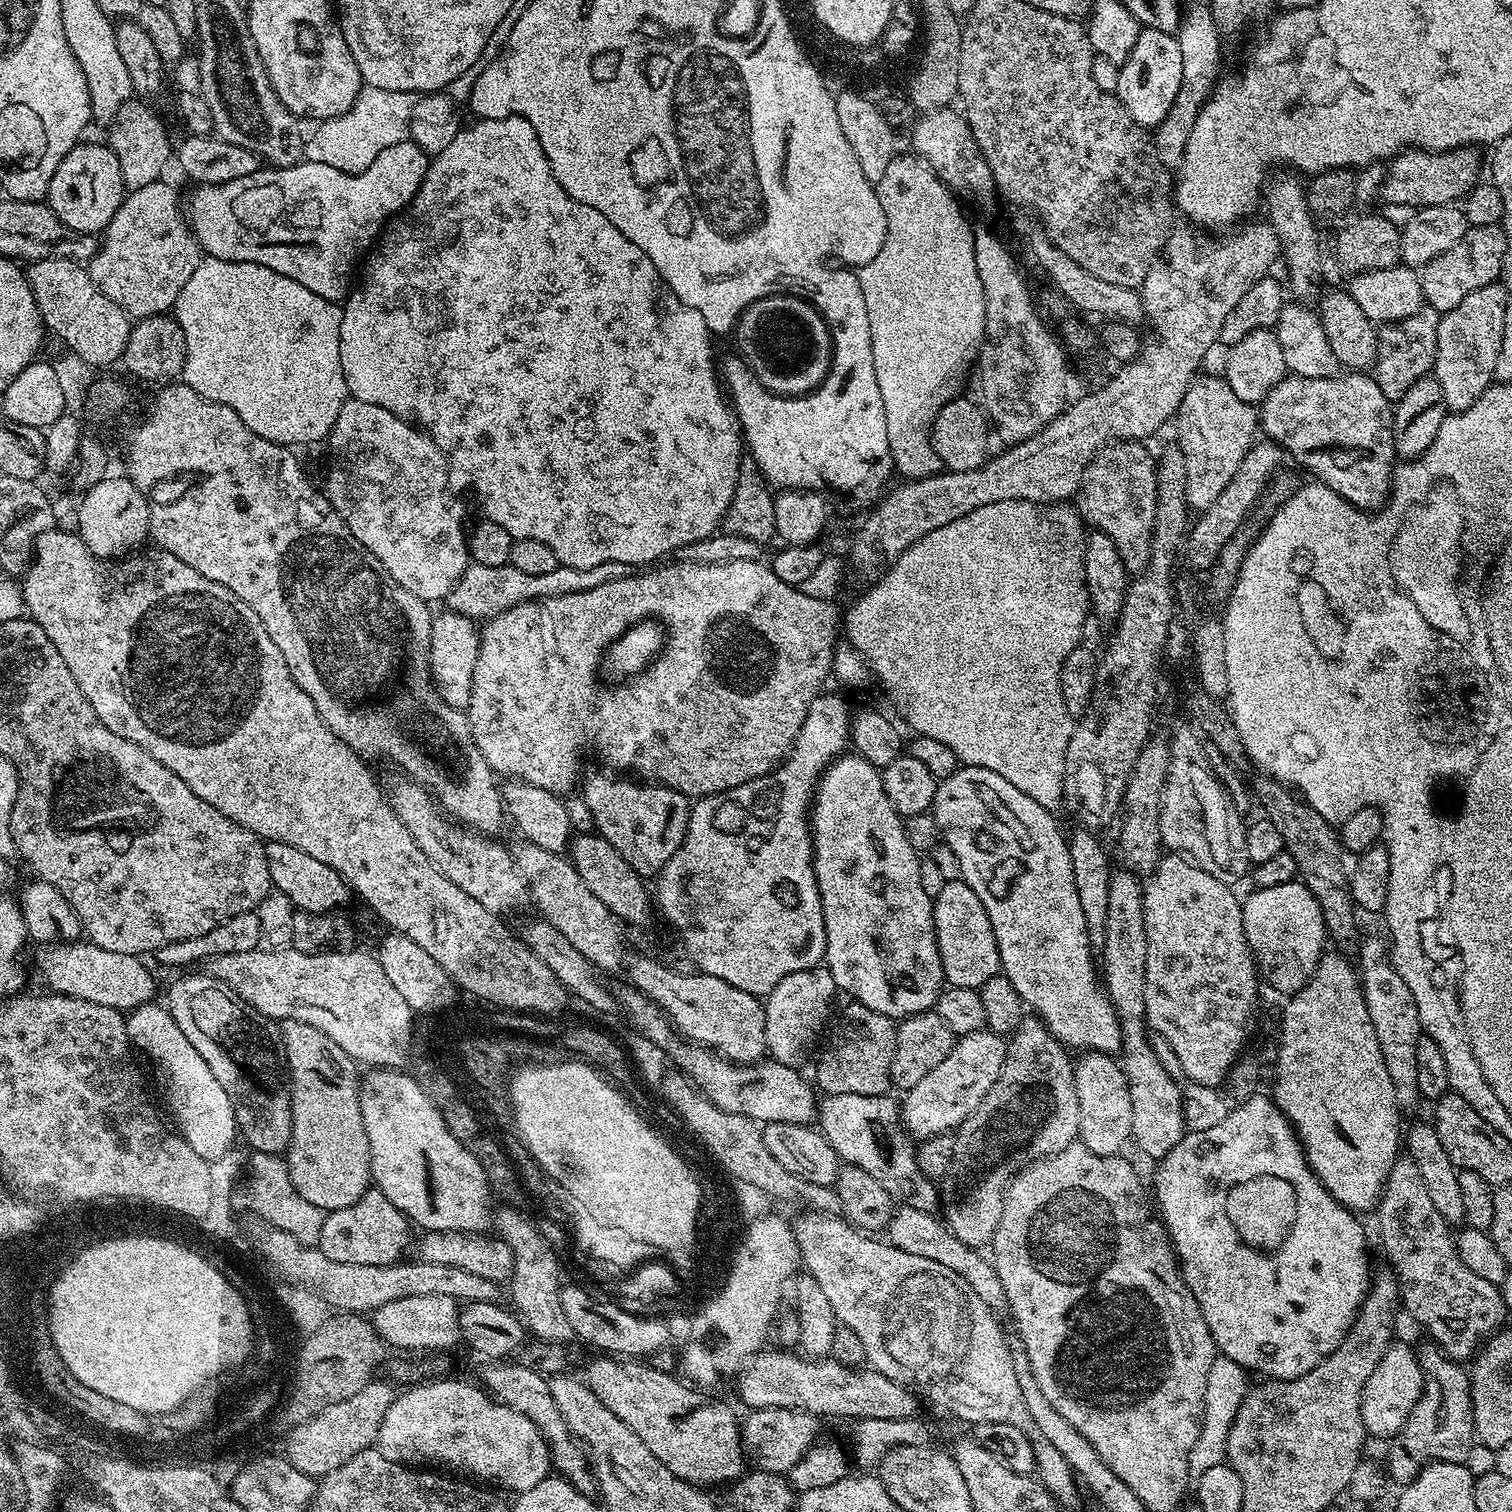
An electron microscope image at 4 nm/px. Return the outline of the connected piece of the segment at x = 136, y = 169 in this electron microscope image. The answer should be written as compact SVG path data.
M138 98L127 99L107 129L106 143L118 158L123 182L129 191L159 179L172 156L172 142L169 142L161 120L144 104L147 103Z

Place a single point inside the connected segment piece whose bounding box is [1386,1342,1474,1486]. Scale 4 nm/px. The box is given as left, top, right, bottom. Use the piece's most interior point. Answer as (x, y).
(1440, 1427)

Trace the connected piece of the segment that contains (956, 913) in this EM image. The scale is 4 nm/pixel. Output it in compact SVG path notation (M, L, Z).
M963 880L947 881L933 899L933 928L944 979L951 987L979 989L1001 971L994 926L990 926L986 906L978 902L978 894L974 894Z

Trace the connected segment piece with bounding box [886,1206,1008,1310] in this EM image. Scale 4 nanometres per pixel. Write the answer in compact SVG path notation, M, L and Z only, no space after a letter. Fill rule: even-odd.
M907 1206L897 1207L886 1229L887 1243L894 1245L898 1250L906 1250L906 1254L918 1254L922 1258L942 1262L942 1266L950 1266L954 1274L970 1282L970 1290L974 1290L974 1294L978 1294L978 1298L982 1298L988 1308L1003 1309L1008 1299L1006 1290L1002 1288L1002 1278L998 1278L995 1263L983 1251L966 1246L966 1242L958 1242L958 1238L948 1229L943 1219L936 1217L935 1220L932 1215L931 1211L923 1212Z

